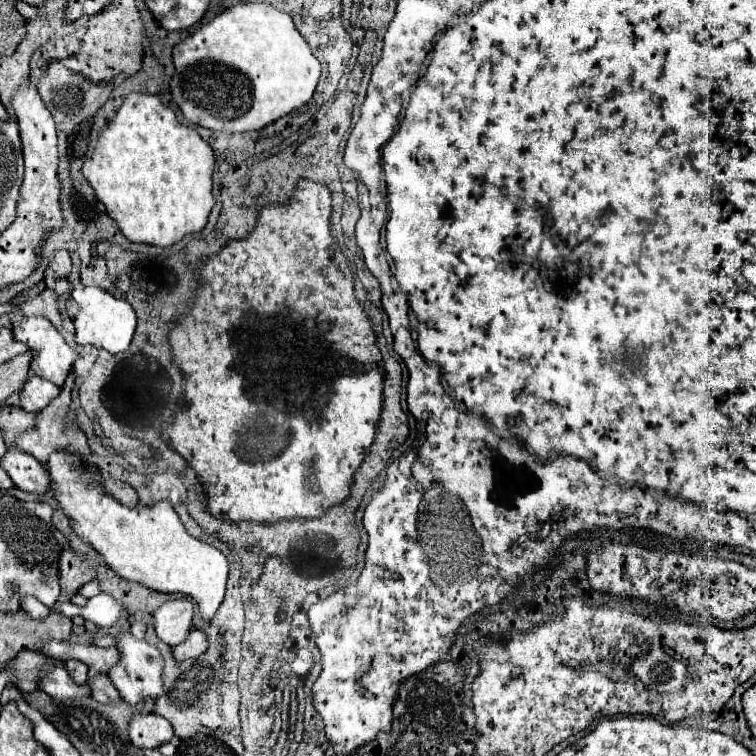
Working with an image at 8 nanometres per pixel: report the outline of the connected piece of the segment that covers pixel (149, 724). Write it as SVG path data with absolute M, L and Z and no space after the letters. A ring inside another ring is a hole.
M137 714L129 720L129 738L135 748L157 748L173 738L173 728L157 714Z

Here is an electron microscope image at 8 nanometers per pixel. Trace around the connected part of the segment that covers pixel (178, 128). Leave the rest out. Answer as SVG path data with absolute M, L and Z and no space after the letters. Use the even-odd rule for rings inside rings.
M131 92L115 118L101 130L97 146L89 162L83 164L83 176L95 190L97 200L107 208L107 214L117 222L119 230L131 242L153 246L171 246L185 234L205 228L213 208L211 176L215 170L215 154L211 146L197 134L195 128L177 122L175 112L167 108L157 96Z

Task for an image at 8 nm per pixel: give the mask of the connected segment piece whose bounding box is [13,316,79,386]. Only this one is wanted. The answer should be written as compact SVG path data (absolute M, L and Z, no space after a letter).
M17 316L13 320L13 336L17 340L25 342L35 352L35 356L31 360L31 370L45 380L49 380L57 386L63 386L63 382L65 382L67 374L71 372L75 360L79 358L79 352L65 342L65 338L53 328L53 324L43 316Z

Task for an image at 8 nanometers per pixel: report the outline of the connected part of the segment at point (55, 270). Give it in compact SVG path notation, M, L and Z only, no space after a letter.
M57 250L57 252L53 254L53 260L51 260L51 264L47 266L45 274L47 274L47 276L53 276L55 280L59 280L59 278L65 278L69 272L71 272L69 252L67 252L67 250Z

